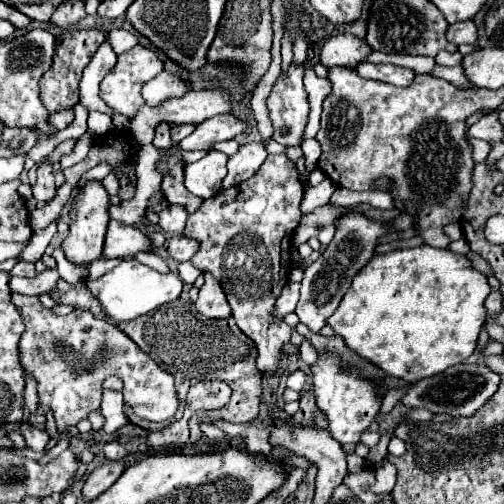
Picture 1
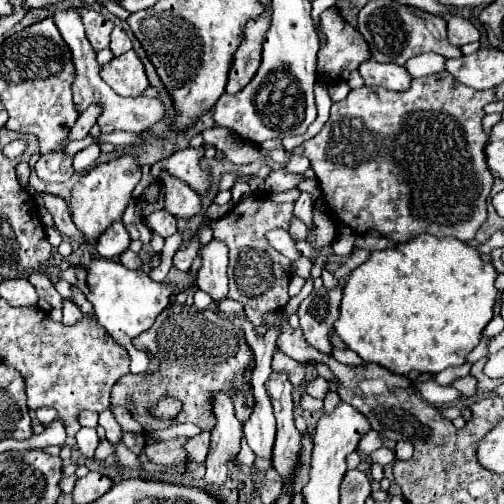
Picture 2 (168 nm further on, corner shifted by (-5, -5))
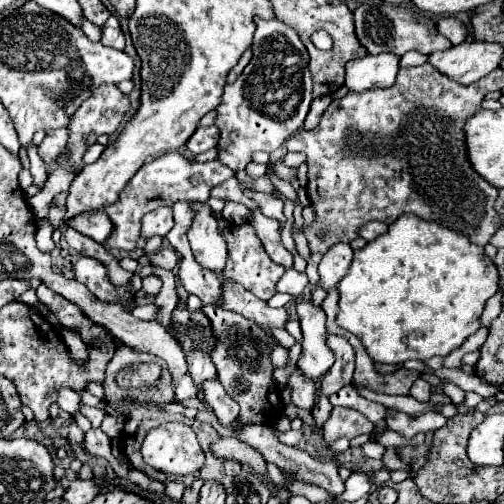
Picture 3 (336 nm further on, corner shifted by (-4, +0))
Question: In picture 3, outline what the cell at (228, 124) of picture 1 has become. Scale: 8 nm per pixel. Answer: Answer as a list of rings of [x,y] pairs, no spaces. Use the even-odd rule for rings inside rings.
[[[169,152],[169,154],[163,154],[163,156],[155,158],[149,164],[143,164],[139,168],[139,172],[131,178],[129,188],[123,190],[121,202],[105,208],[107,216],[115,224],[115,230],[113,230],[115,234],[109,238],[107,246],[111,250],[125,250],[125,252],[131,252],[131,250],[137,248],[137,240],[141,236],[141,218],[145,216],[145,212],[151,210],[147,206],[151,200],[157,200],[159,206],[171,206],[177,200],[207,202],[211,190],[215,186],[223,184],[231,176],[233,176],[233,170],[229,170],[218,159],[210,162],[193,162],[193,160],[185,158],[179,152]]]

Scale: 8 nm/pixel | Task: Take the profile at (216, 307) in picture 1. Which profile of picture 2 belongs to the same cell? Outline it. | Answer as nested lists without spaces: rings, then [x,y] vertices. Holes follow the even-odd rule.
[[[212,239],[202,247],[200,255],[202,255],[202,265],[196,277],[198,287],[206,291],[212,299],[224,299],[228,293],[228,277],[226,277],[228,247],[222,241]]]

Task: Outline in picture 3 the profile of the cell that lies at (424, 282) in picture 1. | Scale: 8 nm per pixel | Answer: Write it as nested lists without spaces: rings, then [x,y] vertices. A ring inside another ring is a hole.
[[[403,214],[397,222],[393,222],[389,226],[389,230],[385,234],[381,234],[379,238],[367,242],[365,248],[357,250],[353,254],[353,262],[345,274],[345,278],[339,282],[339,314],[337,314],[337,326],[349,330],[351,334],[355,334],[361,344],[365,346],[367,354],[373,358],[373,362],[385,362],[385,364],[403,364],[405,360],[423,360],[427,362],[429,358],[433,356],[447,356],[451,350],[459,348],[463,344],[463,340],[477,332],[479,326],[481,326],[481,314],[483,314],[483,308],[485,308],[485,302],[497,292],[499,288],[499,274],[497,274],[497,268],[495,264],[491,262],[491,258],[483,252],[481,246],[477,244],[471,244],[463,234],[455,232],[455,230],[449,230],[441,224],[431,224],[431,222],[425,222],[417,216],[411,216],[411,214]]]

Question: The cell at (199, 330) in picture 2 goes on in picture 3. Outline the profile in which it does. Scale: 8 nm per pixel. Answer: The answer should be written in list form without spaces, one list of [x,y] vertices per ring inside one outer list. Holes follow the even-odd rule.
[[[185,302],[173,310],[171,326],[167,330],[181,344],[181,350],[185,354],[189,354],[193,350],[203,350],[203,352],[211,354],[217,344],[213,330],[211,330],[211,322],[205,316],[205,312],[203,310],[191,312]],[[207,332],[209,332],[209,336],[207,336]]]

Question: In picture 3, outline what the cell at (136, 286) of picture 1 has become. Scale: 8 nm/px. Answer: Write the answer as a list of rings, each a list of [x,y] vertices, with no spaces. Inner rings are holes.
[[[81,256],[73,264],[71,270],[75,274],[75,280],[85,284],[87,290],[95,298],[99,298],[101,302],[121,304],[125,310],[131,310],[135,306],[135,294],[141,290],[141,276],[139,274],[133,274],[129,284],[117,286],[109,280],[107,266],[95,258],[89,258],[89,256]]]

